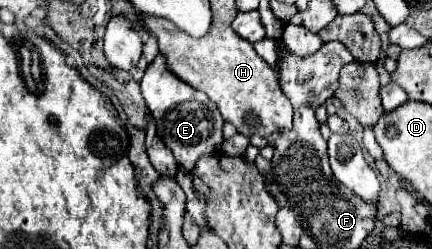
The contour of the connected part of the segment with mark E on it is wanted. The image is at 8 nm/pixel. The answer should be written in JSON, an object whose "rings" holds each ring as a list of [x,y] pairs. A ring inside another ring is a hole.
{"rings":[[[157,54],[157,58],[147,66],[147,70],[141,78],[141,92],[147,102],[147,108],[151,110],[153,118],[157,122],[159,136],[171,148],[177,164],[185,172],[195,166],[199,156],[221,150],[223,118],[221,118],[217,106],[203,92],[191,88],[187,82],[183,82],[175,74],[171,74],[165,64],[163,54]]]}

